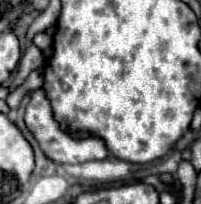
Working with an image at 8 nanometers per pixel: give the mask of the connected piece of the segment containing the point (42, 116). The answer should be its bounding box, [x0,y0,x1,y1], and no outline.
[26,91,108,163]

